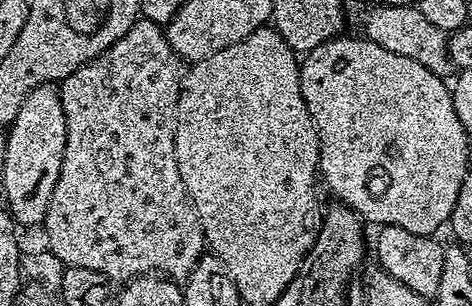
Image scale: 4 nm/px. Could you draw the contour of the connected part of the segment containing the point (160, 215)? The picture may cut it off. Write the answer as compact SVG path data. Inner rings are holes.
M138 19L109 50L105 50L95 60L81 66L73 74L58 85L61 106L65 110L65 158L61 162L61 174L57 178L57 186L53 186L53 198L49 198L47 207L46 247L66 267L85 267L88 270L99 271L111 282L130 282L137 274L154 270L176 282L186 281L196 262L205 254L203 228L199 224L199 216L195 213L195 206L191 203L189 194L185 190L185 182L181 178L181 170L177 170L177 154L175 153L175 111L181 94L181 82L185 71L184 61L169 46L167 33L160 25L151 20Z

